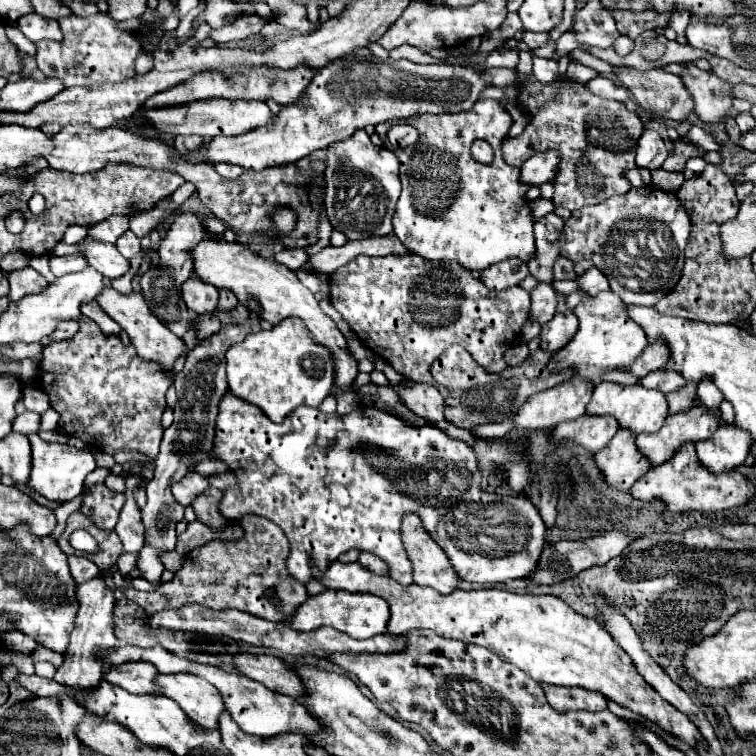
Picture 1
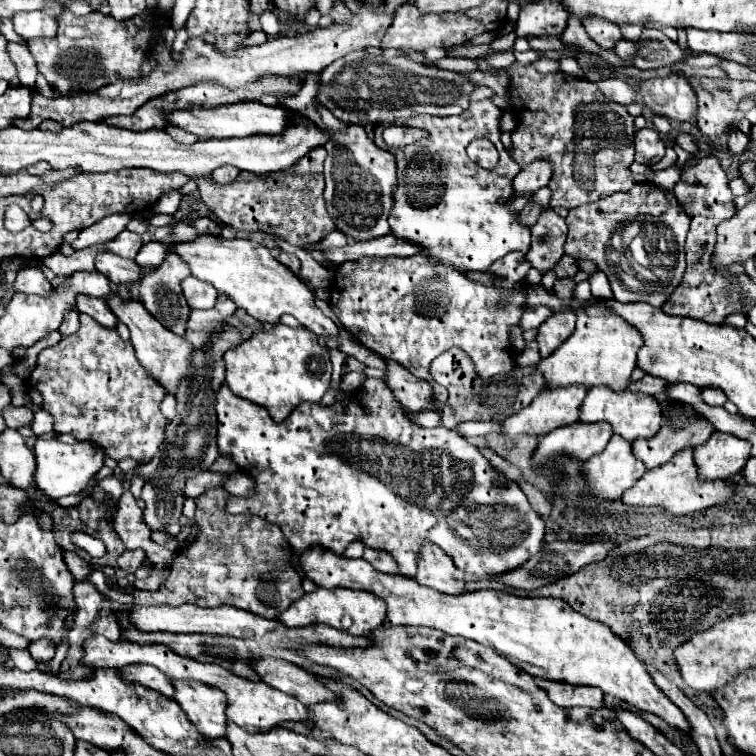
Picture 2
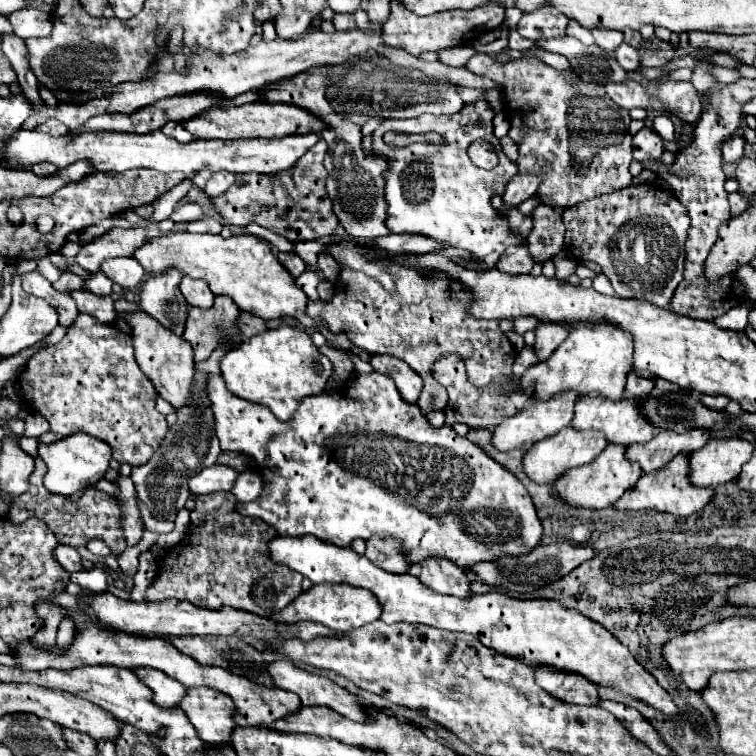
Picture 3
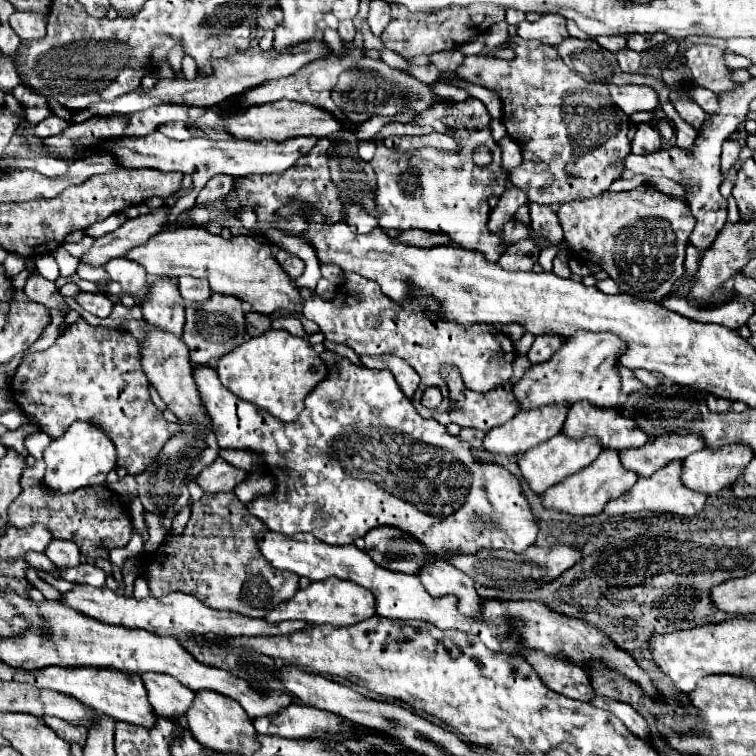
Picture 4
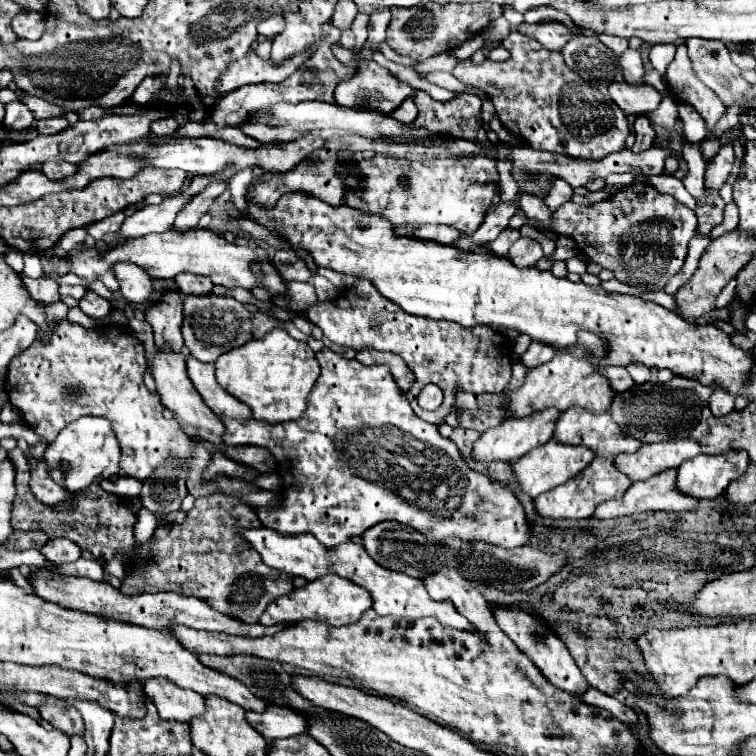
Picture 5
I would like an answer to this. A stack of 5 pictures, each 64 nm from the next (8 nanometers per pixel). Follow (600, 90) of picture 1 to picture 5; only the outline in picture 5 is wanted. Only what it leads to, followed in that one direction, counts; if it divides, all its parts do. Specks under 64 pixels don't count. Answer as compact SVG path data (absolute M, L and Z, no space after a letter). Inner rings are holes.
M610 84L610 98L614 100L620 110L624 110L628 116L636 116L640 112L656 110L662 94L652 86L628 86L628 84Z

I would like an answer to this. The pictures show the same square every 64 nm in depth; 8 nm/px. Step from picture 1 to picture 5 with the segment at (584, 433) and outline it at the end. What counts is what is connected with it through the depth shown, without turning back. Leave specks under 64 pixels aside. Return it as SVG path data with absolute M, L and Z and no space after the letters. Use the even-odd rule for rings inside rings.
M552 438L544 446L538 446L536 450L530 450L528 454L524 454L524 458L512 462L512 472L514 472L520 488L526 494L530 494L532 498L536 498L536 496L564 484L566 480L570 480L574 474L584 470L592 460L594 460L594 454L586 446L564 446L562 442L556 442Z

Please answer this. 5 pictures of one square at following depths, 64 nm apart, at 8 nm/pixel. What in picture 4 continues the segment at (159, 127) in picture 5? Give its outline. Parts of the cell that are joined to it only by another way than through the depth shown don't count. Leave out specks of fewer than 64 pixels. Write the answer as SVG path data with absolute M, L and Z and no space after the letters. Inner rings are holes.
M174 122L174 124L164 124L158 128L162 134L170 136L170 138L178 138L178 140L184 140L184 138L190 138L190 128L188 124L184 122Z

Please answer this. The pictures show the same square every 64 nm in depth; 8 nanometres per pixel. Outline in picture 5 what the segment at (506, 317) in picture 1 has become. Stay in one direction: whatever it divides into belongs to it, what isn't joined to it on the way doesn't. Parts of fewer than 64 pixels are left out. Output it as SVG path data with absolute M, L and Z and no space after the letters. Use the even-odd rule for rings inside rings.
M358 280L354 286L340 292L336 300L316 302L308 306L306 318L320 326L324 336L330 342L348 346L358 352L362 350L380 350L392 352L406 360L408 368L416 374L416 382L404 394L414 408L414 412L434 424L442 424L446 414L454 412L454 388L460 386L466 392L482 394L482 392L502 392L512 376L512 342L490 326L474 326L464 328L456 322L448 320L428 320L420 316L406 314L398 304L384 298L376 286L368 280ZM436 382L436 386L444 392L444 402L438 410L428 412L422 410L416 402L420 390L426 384Z

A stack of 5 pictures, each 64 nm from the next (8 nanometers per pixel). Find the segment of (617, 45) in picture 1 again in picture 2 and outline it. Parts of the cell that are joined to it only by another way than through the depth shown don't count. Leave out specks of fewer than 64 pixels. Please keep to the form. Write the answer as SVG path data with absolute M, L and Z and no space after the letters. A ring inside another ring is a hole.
M620 40L620 42L614 46L614 50L616 50L616 54L618 54L620 58L630 60L630 58L634 56L634 52L636 52L636 44L630 42L630 40Z

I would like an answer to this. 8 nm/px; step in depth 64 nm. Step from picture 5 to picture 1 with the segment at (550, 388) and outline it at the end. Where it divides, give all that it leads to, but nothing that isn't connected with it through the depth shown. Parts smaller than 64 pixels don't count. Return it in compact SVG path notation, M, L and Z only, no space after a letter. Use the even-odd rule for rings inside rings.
M612 290L600 292L598 296L584 296L582 302L574 308L574 314L580 320L580 328L576 336L558 350L556 358L548 364L550 370L576 368L578 374L592 382L600 382L600 376L612 372L616 366L632 364L642 350L648 346L648 338L632 318L628 318L628 306L620 302L620 296L612 294Z

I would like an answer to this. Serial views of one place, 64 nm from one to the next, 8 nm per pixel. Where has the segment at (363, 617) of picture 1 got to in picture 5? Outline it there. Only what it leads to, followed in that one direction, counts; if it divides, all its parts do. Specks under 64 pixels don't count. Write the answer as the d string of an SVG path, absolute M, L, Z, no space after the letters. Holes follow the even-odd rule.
M328 576L328 578L318 578L308 582L302 588L296 588L292 594L278 598L276 602L272 602L260 622L264 626L272 626L272 624L282 624L282 622L300 622L300 620L318 620L318 622L328 622L332 626L344 626L344 624L352 624L358 622L362 618L362 614L366 610L372 608L372 596L368 594L368 590L364 590L362 586L356 586L352 582L348 582L346 578L336 578L336 576Z

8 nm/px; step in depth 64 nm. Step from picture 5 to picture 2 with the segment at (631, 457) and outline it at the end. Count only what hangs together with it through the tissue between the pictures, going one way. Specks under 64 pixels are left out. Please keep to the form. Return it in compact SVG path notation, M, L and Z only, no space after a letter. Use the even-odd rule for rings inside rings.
M696 416L694 422L688 422L682 428L664 424L656 436L648 440L640 438L632 442L632 448L636 458L640 458L646 464L646 468L658 468L666 464L678 450L688 446L696 448L704 444L712 436L712 432L714 432L714 426L702 416Z

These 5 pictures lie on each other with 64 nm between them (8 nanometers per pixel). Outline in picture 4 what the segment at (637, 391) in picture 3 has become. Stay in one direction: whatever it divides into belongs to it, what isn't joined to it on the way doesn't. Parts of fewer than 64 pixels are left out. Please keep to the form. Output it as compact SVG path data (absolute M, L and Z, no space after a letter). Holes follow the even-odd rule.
M620 368L620 376L622 376L622 392L624 394L630 394L630 392L636 392L636 390L644 388L644 384L634 376L632 370Z

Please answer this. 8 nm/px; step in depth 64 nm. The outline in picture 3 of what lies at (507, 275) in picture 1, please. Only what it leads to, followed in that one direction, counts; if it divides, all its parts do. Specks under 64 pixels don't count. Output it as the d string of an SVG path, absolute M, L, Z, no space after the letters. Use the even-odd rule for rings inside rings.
M522 244L522 246L510 246L494 268L504 270L504 274L528 274L532 266L534 266L532 256L528 254L528 248Z

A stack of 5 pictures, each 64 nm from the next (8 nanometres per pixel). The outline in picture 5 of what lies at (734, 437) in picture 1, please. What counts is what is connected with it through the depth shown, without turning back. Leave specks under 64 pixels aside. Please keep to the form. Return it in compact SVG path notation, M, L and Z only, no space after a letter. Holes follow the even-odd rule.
M740 450L740 452L724 452L724 454L698 454L696 458L690 458L688 462L682 462L678 468L678 480L676 486L680 492L694 496L694 498L716 498L720 494L724 494L724 490L728 488L728 484L736 478L740 478L748 468L748 456Z

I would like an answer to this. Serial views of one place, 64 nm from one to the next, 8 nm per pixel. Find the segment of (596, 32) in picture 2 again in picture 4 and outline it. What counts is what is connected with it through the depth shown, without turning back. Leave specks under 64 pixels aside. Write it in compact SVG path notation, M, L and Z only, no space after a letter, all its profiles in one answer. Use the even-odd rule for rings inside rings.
M596 36L594 38L604 50L610 50L610 52L616 52L616 50L622 50L626 46L626 38L624 36Z

